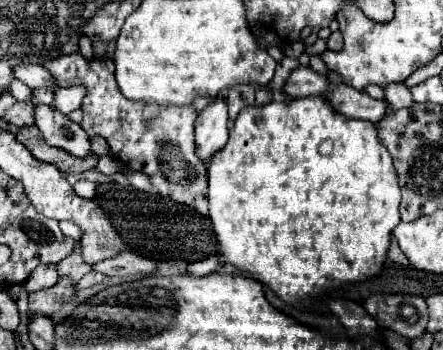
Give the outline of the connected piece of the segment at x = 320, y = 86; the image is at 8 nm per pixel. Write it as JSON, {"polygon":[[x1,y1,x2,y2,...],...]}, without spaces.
{"polygon":[[299,66,295,68,285,86,283,92,289,98,301,98,301,96,325,96,329,90,329,82,327,78,323,78,321,74,313,72,309,66]]}

